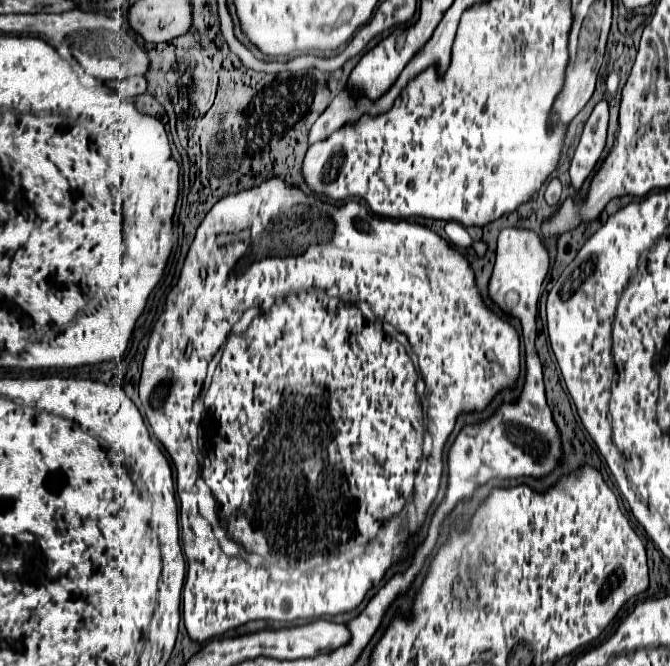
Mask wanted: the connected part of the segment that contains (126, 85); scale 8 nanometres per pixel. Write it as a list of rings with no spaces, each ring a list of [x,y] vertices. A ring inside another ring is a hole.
[[[127,77],[123,81],[105,81],[105,83],[113,91],[117,91],[119,97],[123,97],[123,99],[131,99],[131,97],[135,97],[139,93],[145,93],[145,87],[147,87],[143,77]]]

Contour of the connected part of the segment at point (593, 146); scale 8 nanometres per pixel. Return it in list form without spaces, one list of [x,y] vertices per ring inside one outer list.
[[[601,101],[601,103],[597,103],[589,121],[585,123],[581,141],[579,141],[579,145],[575,149],[575,157],[571,161],[571,169],[569,169],[571,183],[577,189],[583,185],[583,181],[595,169],[595,163],[599,161],[599,157],[603,153],[607,121],[609,121],[609,107],[607,107],[607,101]]]

